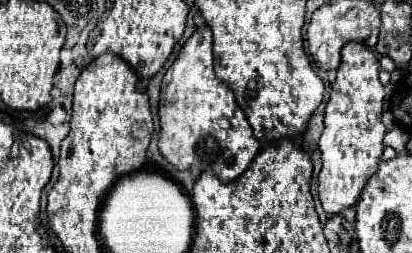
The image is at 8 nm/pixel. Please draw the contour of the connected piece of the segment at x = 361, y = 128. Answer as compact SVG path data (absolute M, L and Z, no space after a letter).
M347 43L341 49L341 65L337 69L337 79L331 85L331 97L325 109L325 129L319 139L319 151L321 151L321 173L319 173L319 199L321 205L327 213L335 215L341 213L347 207L353 207L357 203L357 197L367 183L367 179L377 171L379 157L383 151L383 137L385 137L385 127L381 123L381 113L383 113L383 101L393 94L393 85L382 85L379 81L379 59L375 53L365 47L363 43Z

